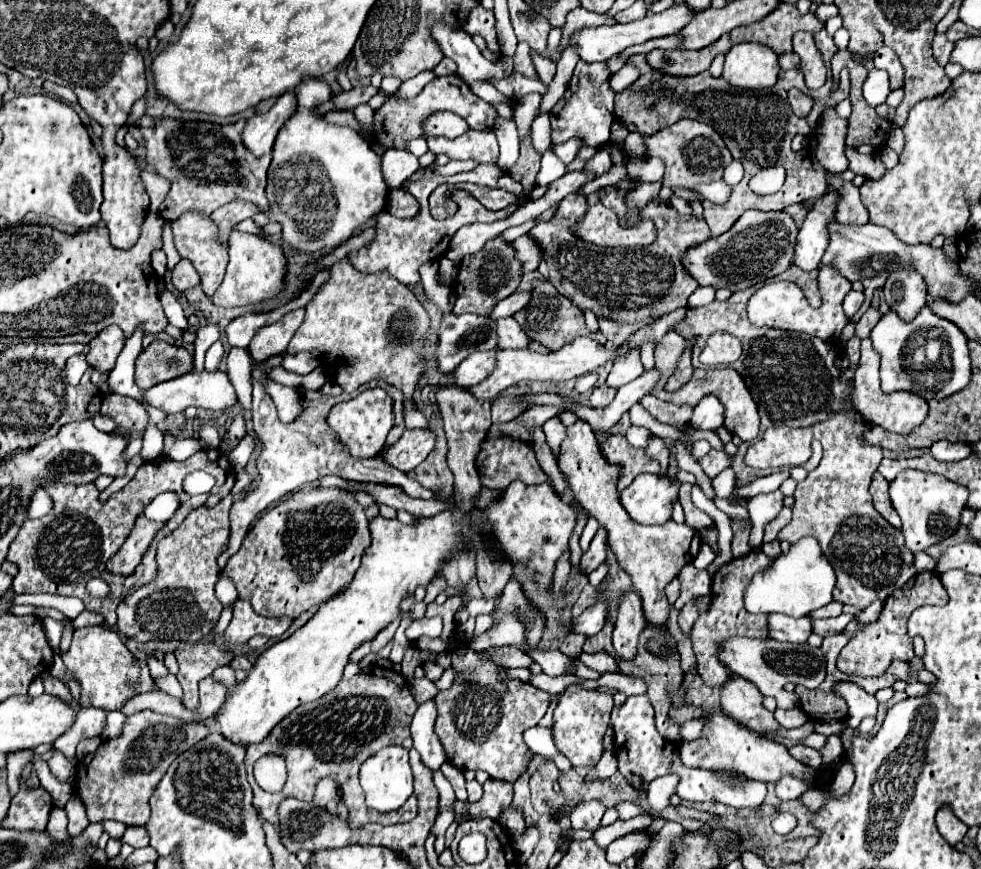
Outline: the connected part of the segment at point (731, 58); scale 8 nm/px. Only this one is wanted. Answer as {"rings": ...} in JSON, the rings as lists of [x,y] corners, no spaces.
{"rings":[[[742,42],[732,46],[726,54],[722,78],[736,88],[770,88],[776,84],[780,66],[778,54],[754,42]]]}

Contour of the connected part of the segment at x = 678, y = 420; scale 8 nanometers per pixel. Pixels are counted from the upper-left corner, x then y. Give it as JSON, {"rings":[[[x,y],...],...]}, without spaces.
{"rings":[[[644,396],[640,400],[640,404],[658,420],[658,422],[664,422],[664,424],[680,424],[680,426],[688,426],[690,422],[690,416],[692,416],[692,408],[690,406],[674,406],[670,402],[662,402],[658,398],[652,398],[652,396]]]}

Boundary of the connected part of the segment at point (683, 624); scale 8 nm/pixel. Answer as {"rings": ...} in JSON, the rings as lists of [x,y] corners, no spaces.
{"rings":[[[692,598],[692,600],[680,610],[680,614],[678,614],[678,624],[680,624],[680,630],[682,630],[686,636],[690,636],[692,626],[694,626],[698,614],[700,614],[700,612],[698,612],[698,606],[696,606],[696,598]]]}

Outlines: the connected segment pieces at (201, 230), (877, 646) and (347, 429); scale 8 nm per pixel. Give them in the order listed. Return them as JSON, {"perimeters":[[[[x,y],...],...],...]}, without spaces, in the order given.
{"perimeters":[[[[184,212],[180,218],[170,222],[174,232],[174,246],[182,258],[188,258],[196,272],[200,274],[200,284],[206,296],[212,296],[220,282],[224,280],[226,264],[228,264],[228,248],[218,242],[218,226],[212,222],[210,216],[204,216],[200,212]]],[[[920,572],[916,574],[910,582],[906,582],[900,590],[896,590],[896,594],[892,594],[884,608],[882,614],[876,622],[862,626],[856,622],[850,622],[844,630],[844,634],[852,636],[852,640],[848,642],[848,646],[844,646],[837,658],[837,667],[848,676],[880,676],[888,664],[898,658],[898,660],[912,660],[914,652],[912,652],[912,638],[908,636],[906,630],[906,622],[910,618],[910,614],[926,604],[946,604],[948,602],[948,594],[940,582],[940,576],[936,572]]],[[[382,388],[366,390],[358,394],[354,400],[336,404],[328,414],[328,426],[338,432],[340,440],[348,446],[354,458],[372,458],[376,456],[386,442],[386,436],[394,424],[394,402]]]]}

